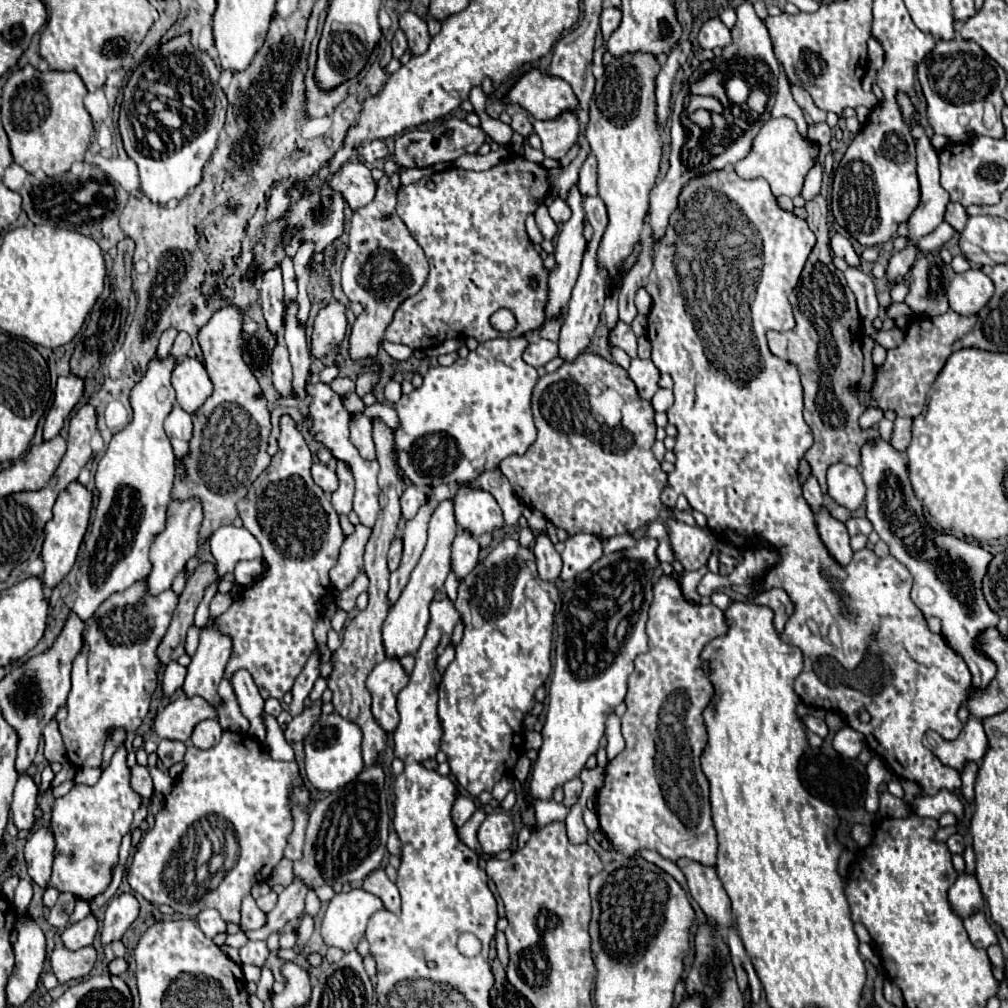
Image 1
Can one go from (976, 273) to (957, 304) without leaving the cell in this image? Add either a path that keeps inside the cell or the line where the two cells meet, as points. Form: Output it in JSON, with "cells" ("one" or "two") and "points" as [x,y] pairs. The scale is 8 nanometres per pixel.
{"cells":"one","points":[[961,303]]}

